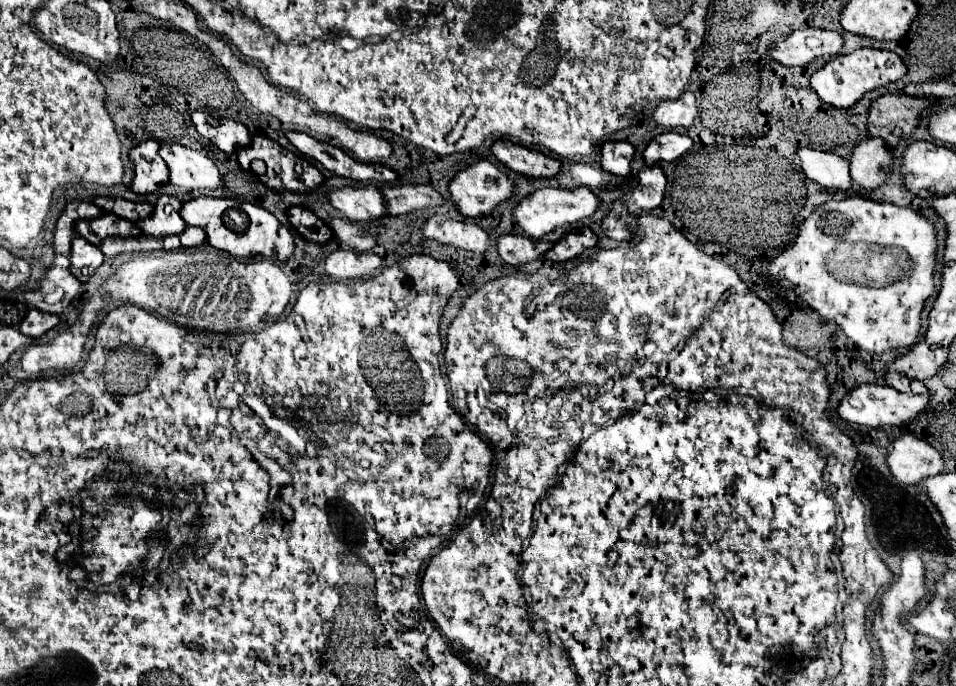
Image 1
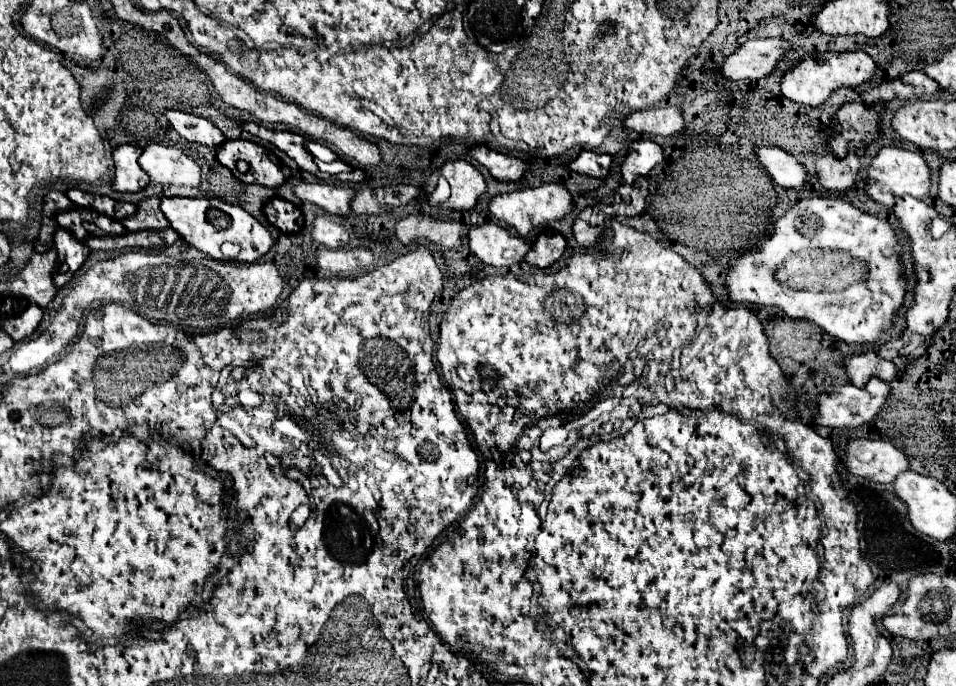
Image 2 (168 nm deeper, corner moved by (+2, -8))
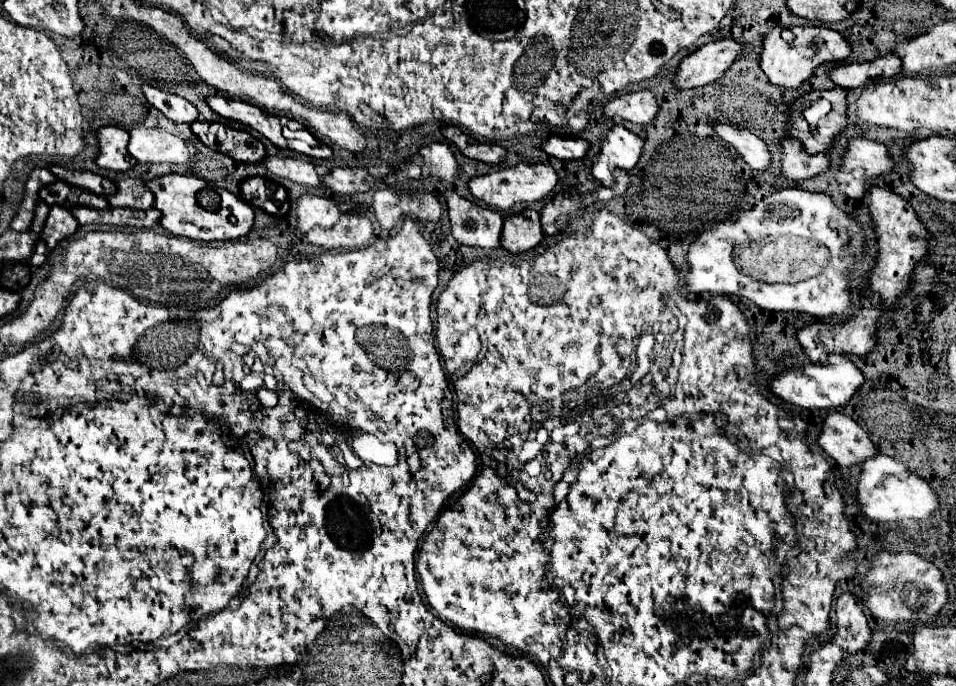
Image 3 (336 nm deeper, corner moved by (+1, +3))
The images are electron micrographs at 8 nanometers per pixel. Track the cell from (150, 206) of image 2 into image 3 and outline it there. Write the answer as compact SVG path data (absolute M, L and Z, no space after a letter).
M123 179L117 181L117 191L107 197L111 207L143 207L151 209L153 207L153 197L147 185L141 179Z

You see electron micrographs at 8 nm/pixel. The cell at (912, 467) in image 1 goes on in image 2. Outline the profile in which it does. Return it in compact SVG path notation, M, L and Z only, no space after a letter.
M850 440L846 446L846 468L880 484L894 484L896 476L910 468L906 454L890 442Z

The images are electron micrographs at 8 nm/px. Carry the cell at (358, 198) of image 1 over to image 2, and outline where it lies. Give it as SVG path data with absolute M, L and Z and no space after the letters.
M300 182L294 188L294 194L304 200L320 206L322 210L336 214L336 216L348 216L350 214L350 202L354 198L354 190L346 186L330 186L330 184L306 184Z

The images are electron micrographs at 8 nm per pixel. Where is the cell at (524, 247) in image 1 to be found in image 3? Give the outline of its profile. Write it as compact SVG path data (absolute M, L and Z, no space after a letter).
M447 189L443 195L447 199L451 233L461 245L483 249L499 247L503 217L497 211L467 201L465 197L459 197L451 189Z

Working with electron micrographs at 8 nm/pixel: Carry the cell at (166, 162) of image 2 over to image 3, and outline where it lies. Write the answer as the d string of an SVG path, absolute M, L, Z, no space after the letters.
M137 125L129 129L129 145L127 151L135 161L141 163L173 163L183 165L189 161L189 151L185 143L159 127L143 127Z

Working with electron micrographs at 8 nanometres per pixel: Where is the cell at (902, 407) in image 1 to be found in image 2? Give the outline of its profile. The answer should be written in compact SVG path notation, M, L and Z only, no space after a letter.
M870 378L870 382L864 388L856 388L854 384L848 386L834 386L830 388L826 394L820 396L820 410L816 416L816 422L828 428L860 428L864 424L872 424L878 416L878 412L882 410L882 406L886 404L888 394L892 394L892 388L878 380L878 378Z

